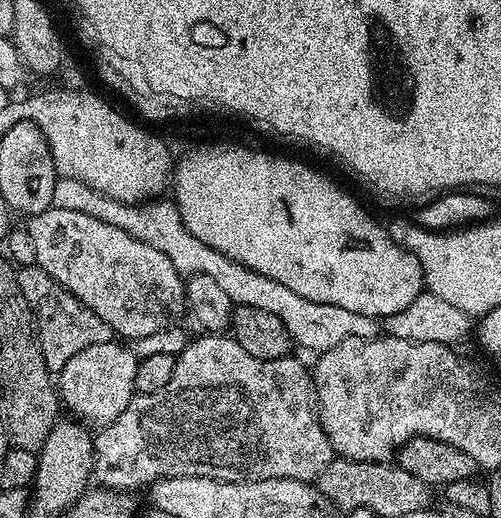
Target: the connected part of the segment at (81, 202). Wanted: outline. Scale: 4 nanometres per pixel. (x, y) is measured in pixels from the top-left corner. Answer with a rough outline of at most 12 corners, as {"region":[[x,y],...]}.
{"region":[[61,176],[78,210],[162,250],[233,305],[266,310],[313,354],[373,339],[375,316],[310,302],[198,242],[171,199],[123,204]]}

